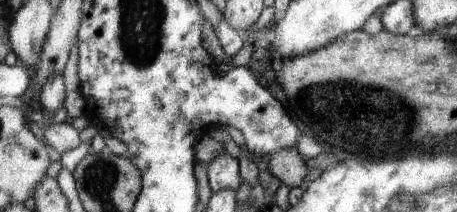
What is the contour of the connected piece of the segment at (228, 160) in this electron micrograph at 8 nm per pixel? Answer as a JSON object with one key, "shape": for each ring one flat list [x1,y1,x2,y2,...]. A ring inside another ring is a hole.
{"shape":[[226,153,217,156,208,164,208,181,213,193,222,190,237,192,243,185,238,175,238,158]]}

